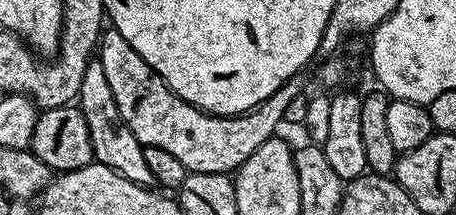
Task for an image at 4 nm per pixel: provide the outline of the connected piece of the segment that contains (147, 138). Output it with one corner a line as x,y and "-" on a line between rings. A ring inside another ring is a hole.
113,28
104,29
97,47
97,60
105,68
109,89
125,124
137,136
141,145
165,148
172,156
177,156
185,164
188,172
217,172
231,174
261,148
270,138
276,137
278,126
285,116
285,107
293,101
293,96
304,93
305,87
298,77
290,78
269,100
247,111
245,114
206,114
203,110
181,100
161,80
161,76
141,60
141,56

